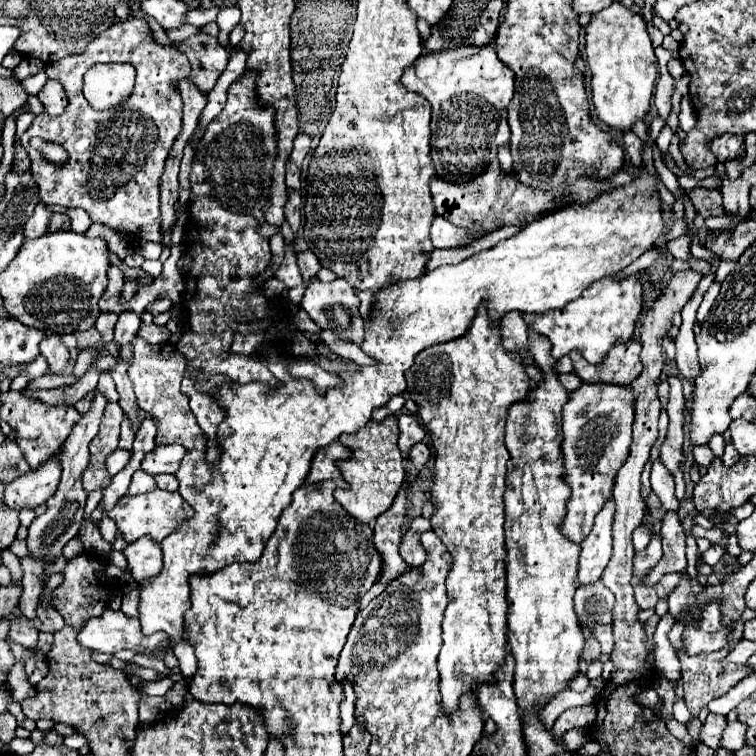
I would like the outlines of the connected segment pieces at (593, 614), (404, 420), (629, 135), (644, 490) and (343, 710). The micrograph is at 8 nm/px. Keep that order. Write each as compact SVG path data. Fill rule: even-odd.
M600 579L590 585L580 585L576 589L574 603L576 603L576 613L582 627L588 627L592 631L594 625L612 623L614 597L612 597L612 591L606 589Z
M402 413L398 415L398 427L400 427L400 435L404 439L398 441L398 447L402 451L404 457L408 457L408 449L416 443L416 441L422 441L424 439L424 429L420 427L420 423L416 421L414 415L408 415L408 413Z
M632 131L623 134L624 149L628 153L631 163L639 167L641 162L641 152L643 150L643 141Z
M648 461L646 463L644 470L641 474L641 495L645 502L647 501L647 497L651 492L651 484L650 484L650 473L651 473L652 463Z
M346 679L343 683L344 700L340 705L341 732L348 733L355 723L355 693L353 683Z

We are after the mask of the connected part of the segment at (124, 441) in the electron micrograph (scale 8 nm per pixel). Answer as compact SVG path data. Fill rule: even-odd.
M127 415L121 423L121 433L118 447L121 449L132 450L132 445L135 439L135 432L132 430Z

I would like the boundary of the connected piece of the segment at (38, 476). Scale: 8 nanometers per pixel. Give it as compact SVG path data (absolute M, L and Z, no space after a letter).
M60 453L44 461L38 469L16 477L4 491L4 503L12 509L38 507L52 497L60 483Z

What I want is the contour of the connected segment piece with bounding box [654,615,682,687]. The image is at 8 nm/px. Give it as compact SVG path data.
M664 615L656 627L656 633L654 633L654 643L656 643L656 649L654 649L654 665L656 669L670 679L670 683L676 687L678 681L680 681L680 661L678 661L678 655L674 651L674 647L670 645L668 641L668 631L672 629L674 625L674 619L672 615Z

